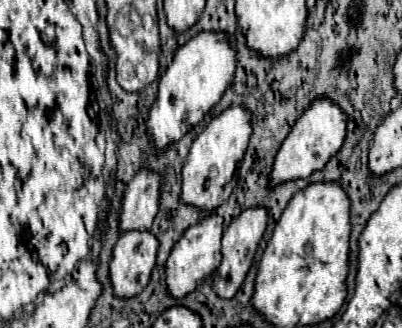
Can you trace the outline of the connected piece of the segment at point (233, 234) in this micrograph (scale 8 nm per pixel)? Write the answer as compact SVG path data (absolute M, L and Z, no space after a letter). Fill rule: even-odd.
M246 209L242 211L232 223L230 227L224 231L224 237L222 237L222 261L216 269L216 281L214 281L214 293L222 299L232 299L236 295L236 291L240 289L250 265L252 265L252 259L256 255L256 249L258 249L258 243L264 235L264 229L266 229L266 211L264 209Z

